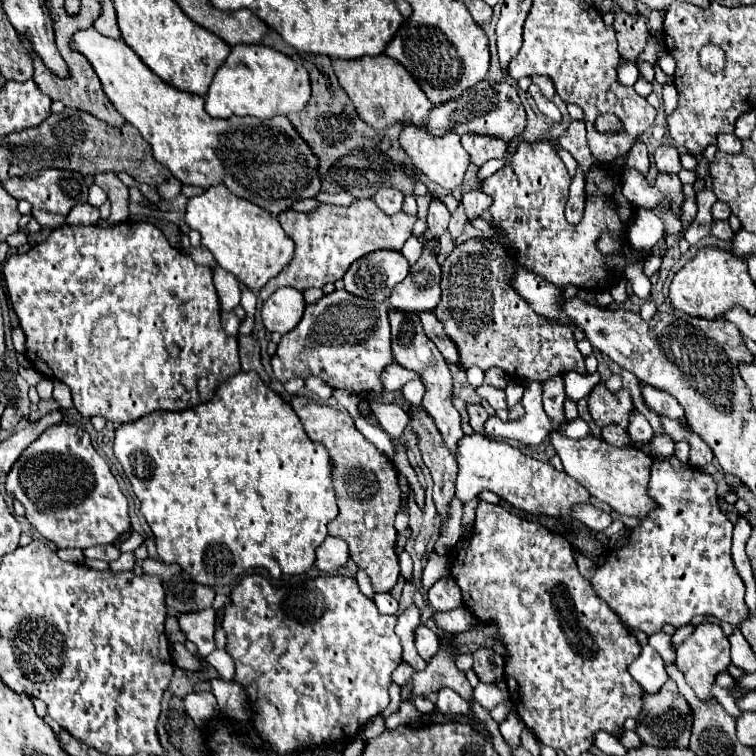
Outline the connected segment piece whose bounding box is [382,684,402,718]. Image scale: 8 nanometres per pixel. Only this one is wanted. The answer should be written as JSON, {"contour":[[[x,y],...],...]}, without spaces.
{"contour":[[[392,684],[392,686],[390,686],[390,704],[388,704],[388,708],[382,712],[382,716],[388,718],[390,714],[394,714],[394,712],[400,708],[400,702],[402,702],[402,698],[400,698],[400,686],[398,686],[398,684]]]}

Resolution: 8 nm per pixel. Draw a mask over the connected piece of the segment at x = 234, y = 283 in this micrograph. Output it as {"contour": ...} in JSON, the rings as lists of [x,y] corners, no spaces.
{"contour":[[[220,266],[213,269],[214,286],[218,288],[220,308],[224,312],[234,310],[240,304],[240,282]]]}

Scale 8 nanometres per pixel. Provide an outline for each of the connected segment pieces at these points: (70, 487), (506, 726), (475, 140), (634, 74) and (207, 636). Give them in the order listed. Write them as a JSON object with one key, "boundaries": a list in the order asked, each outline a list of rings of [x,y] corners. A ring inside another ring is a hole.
{"boundaries":[[[[60,422],[44,430],[42,436],[22,452],[22,458],[18,458],[14,468],[8,472],[6,492],[22,502],[28,522],[56,548],[84,550],[100,544],[114,544],[122,534],[130,532],[128,500],[120,492],[118,482],[104,458],[92,448],[88,432],[76,424]]],[[[510,712],[508,718],[500,724],[500,732],[502,732],[504,740],[510,742],[510,746],[516,746],[516,744],[518,744],[520,734],[522,734],[524,728],[526,728],[524,722],[522,722],[522,720],[518,718],[518,714],[514,714],[514,712]]],[[[462,134],[462,146],[470,154],[470,162],[482,166],[492,158],[502,158],[506,142],[502,138],[490,138],[486,134]]],[[[620,62],[618,66],[618,80],[624,84],[624,86],[634,86],[634,82],[638,80],[638,66],[636,62]]],[[[212,608],[198,610],[198,612],[188,612],[188,614],[178,614],[178,624],[180,630],[186,634],[190,642],[196,644],[198,654],[206,658],[214,650],[214,618],[216,612]]]]}

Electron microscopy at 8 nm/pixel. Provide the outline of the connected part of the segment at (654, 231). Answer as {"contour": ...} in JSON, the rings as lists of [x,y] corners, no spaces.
{"contour":[[[648,208],[636,212],[630,228],[628,228],[628,242],[636,250],[648,250],[658,240],[662,240],[664,224],[662,220]]]}

